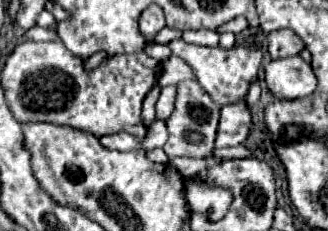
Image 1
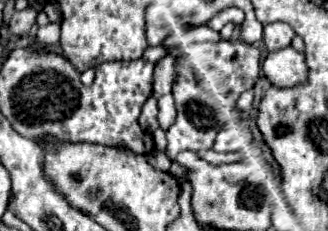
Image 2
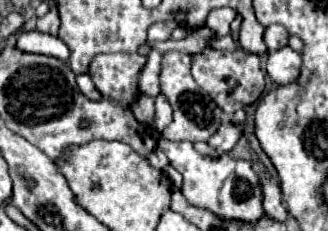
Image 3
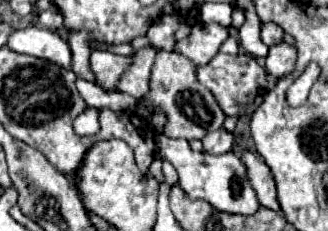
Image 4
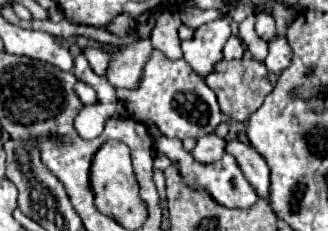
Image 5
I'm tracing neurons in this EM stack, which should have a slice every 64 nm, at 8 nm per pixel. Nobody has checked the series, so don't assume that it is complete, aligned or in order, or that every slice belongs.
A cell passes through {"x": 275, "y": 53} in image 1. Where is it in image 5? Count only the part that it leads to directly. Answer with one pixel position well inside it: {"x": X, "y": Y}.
{"x": 265, "y": 26}

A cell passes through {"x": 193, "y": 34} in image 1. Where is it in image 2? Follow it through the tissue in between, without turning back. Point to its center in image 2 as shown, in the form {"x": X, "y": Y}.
{"x": 194, "y": 34}

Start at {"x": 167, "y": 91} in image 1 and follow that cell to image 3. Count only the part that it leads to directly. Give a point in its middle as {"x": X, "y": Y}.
{"x": 163, "y": 110}

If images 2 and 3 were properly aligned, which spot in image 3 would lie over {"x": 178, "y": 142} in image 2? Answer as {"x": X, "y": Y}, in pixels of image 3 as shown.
{"x": 176, "y": 138}

